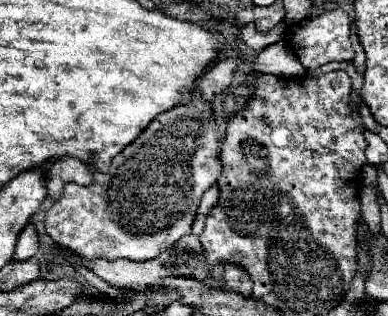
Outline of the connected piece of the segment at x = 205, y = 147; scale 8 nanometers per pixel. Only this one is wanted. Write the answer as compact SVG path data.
M194 93L188 105L180 105L158 115L134 143L130 143L112 159L108 173L92 171L96 179L94 185L80 187L76 183L68 183L64 187L62 199L46 211L44 231L56 243L68 245L72 251L78 255L82 253L86 259L154 259L164 249L174 245L182 235L190 233L202 193L212 187L222 173L218 145L220 137L216 131L214 111L206 105L200 93Z

